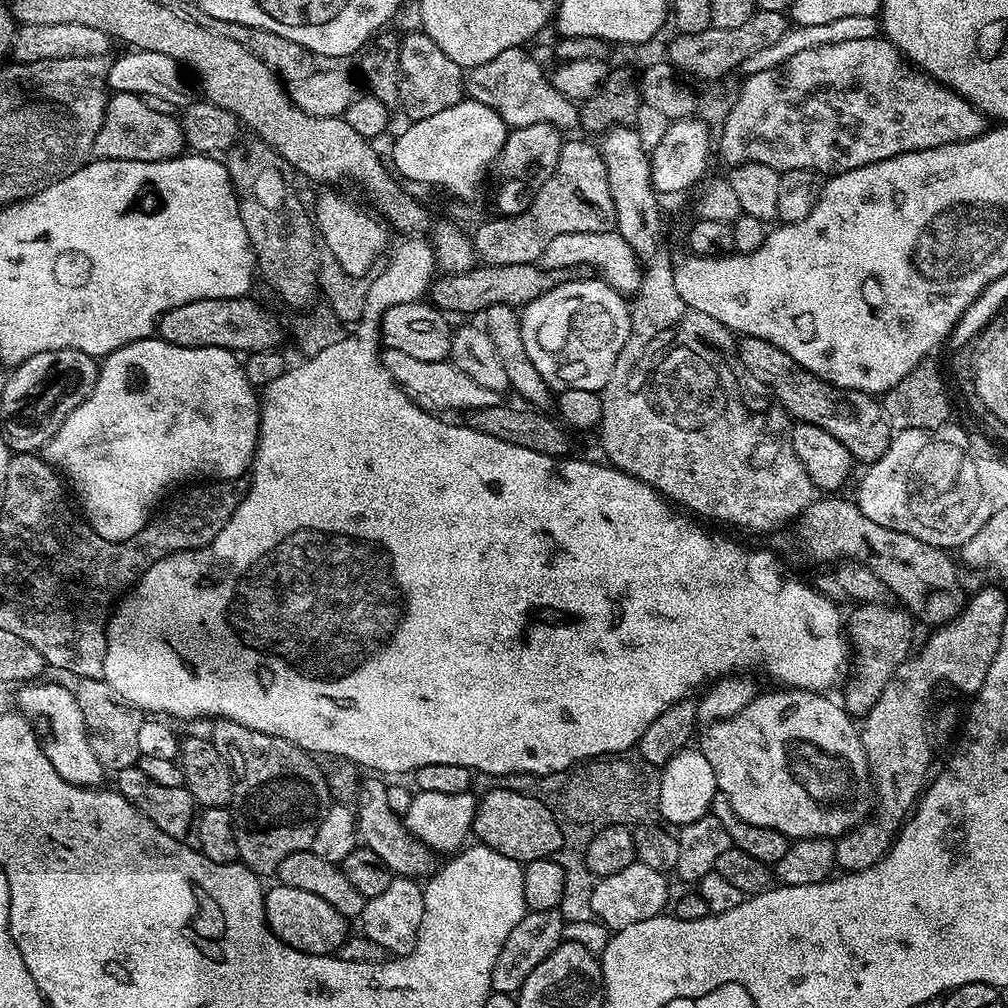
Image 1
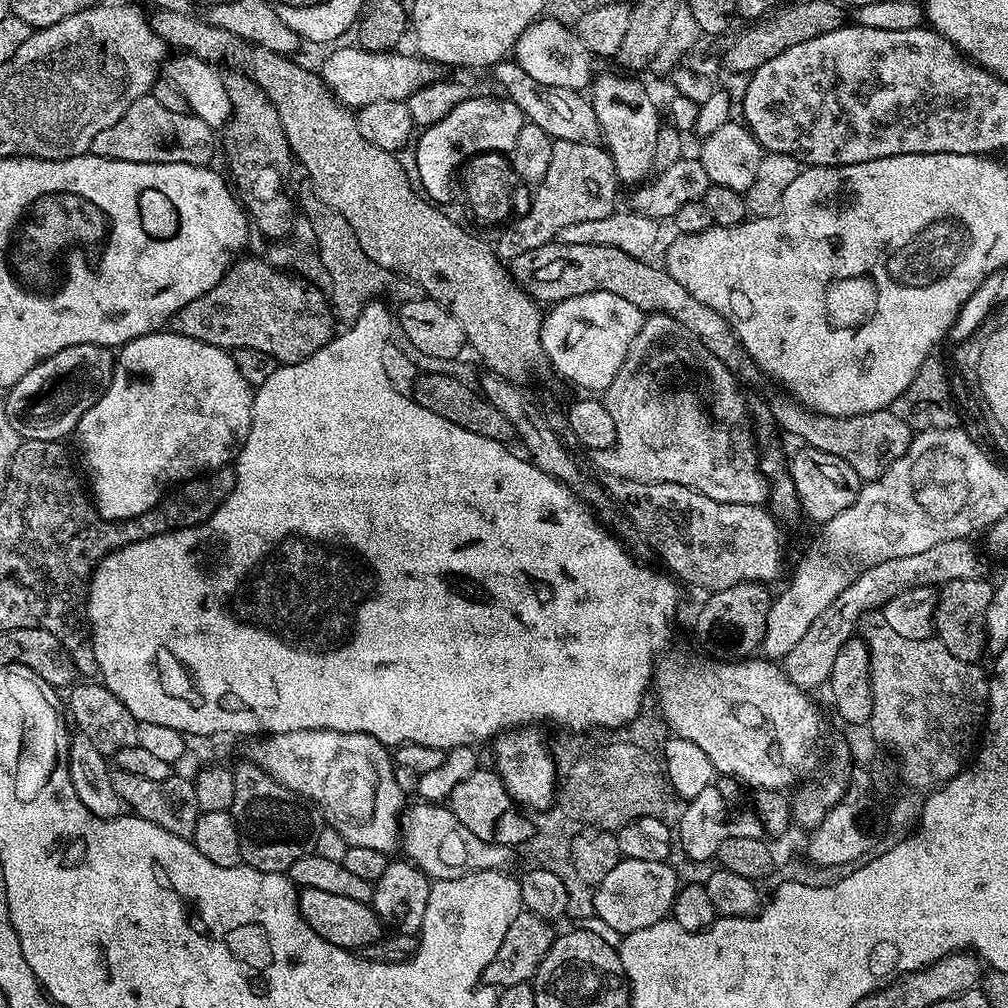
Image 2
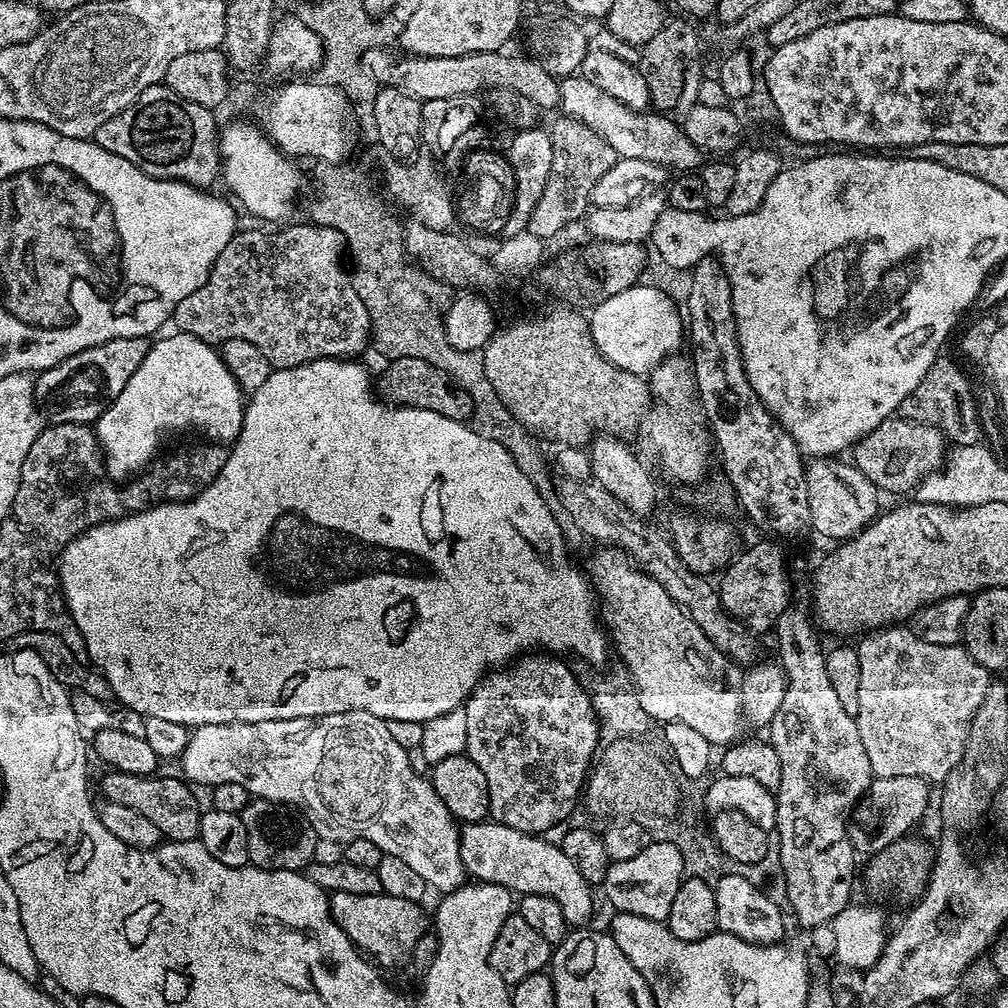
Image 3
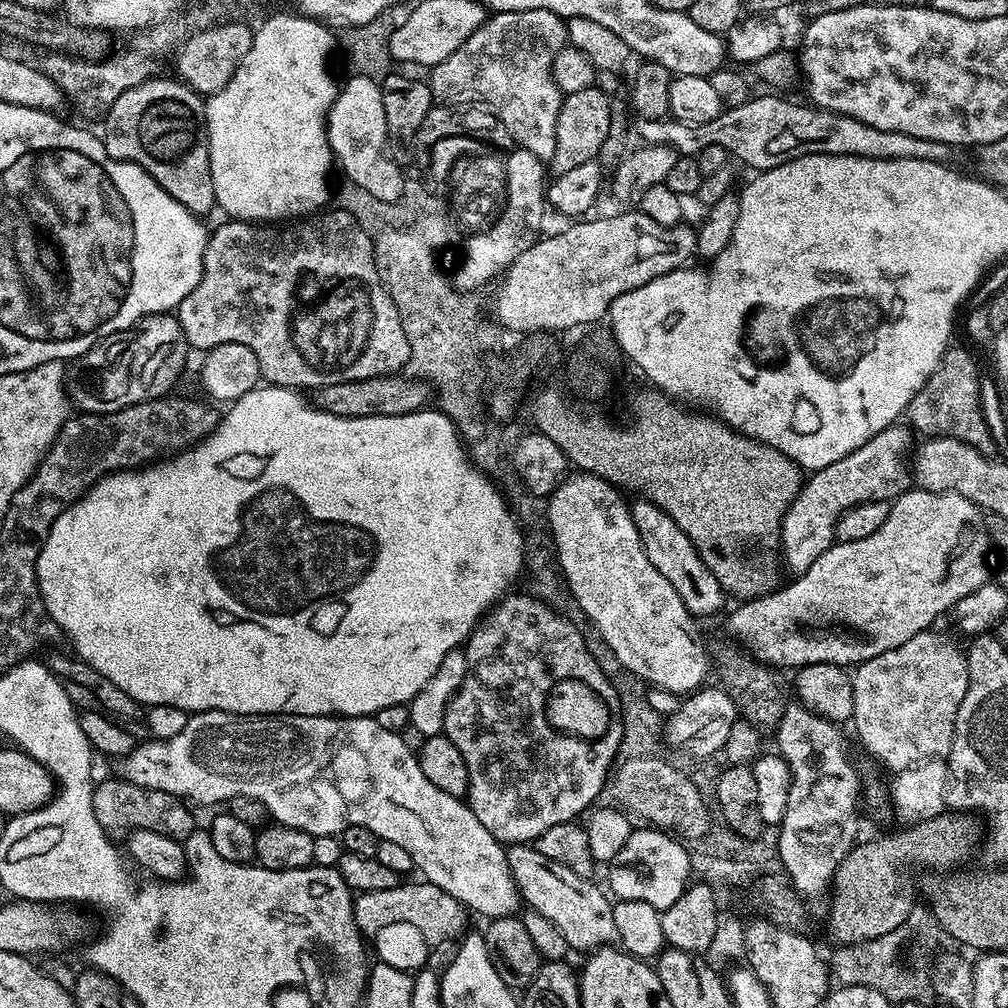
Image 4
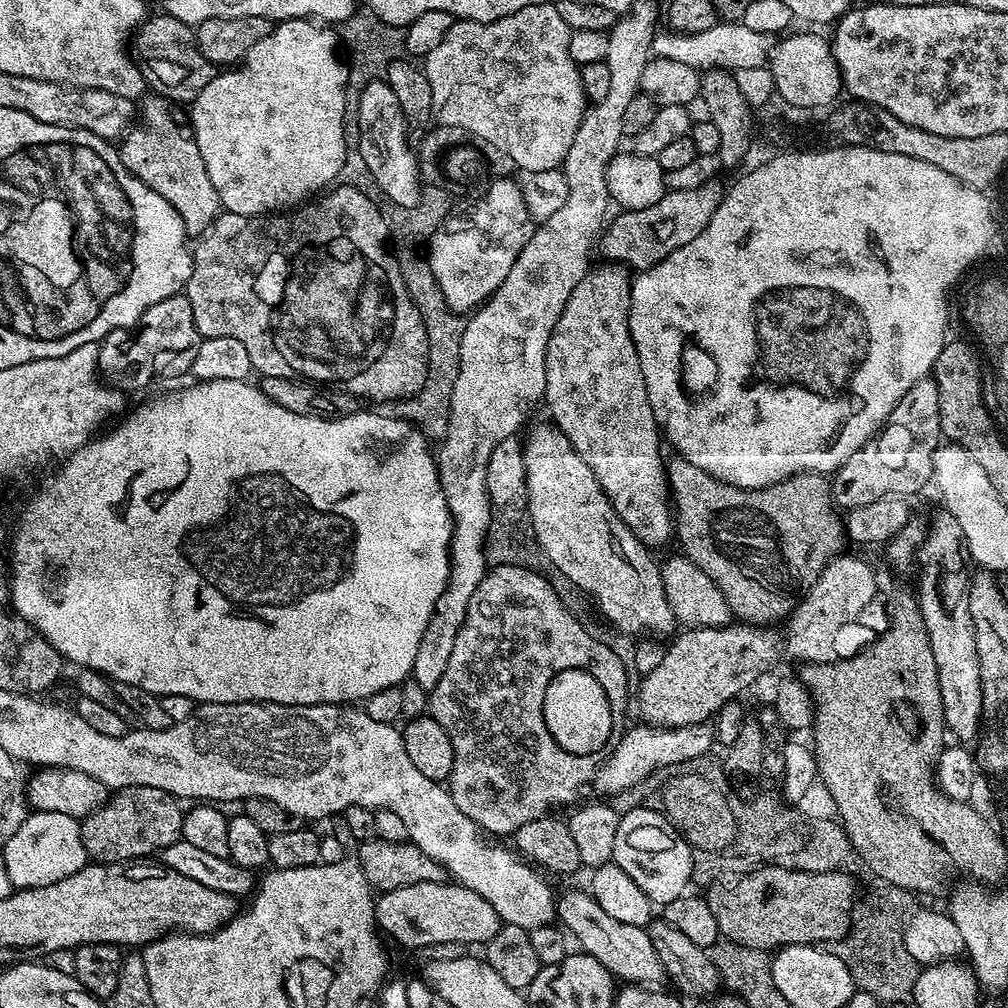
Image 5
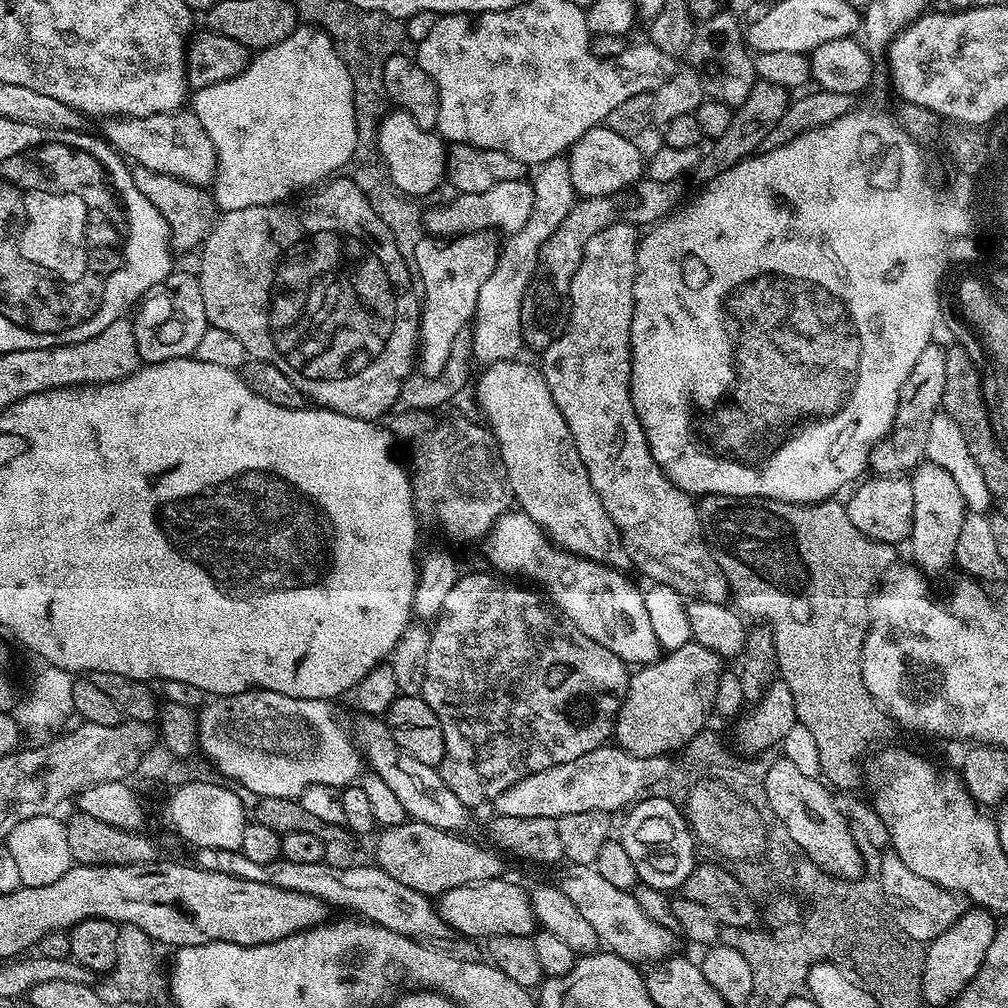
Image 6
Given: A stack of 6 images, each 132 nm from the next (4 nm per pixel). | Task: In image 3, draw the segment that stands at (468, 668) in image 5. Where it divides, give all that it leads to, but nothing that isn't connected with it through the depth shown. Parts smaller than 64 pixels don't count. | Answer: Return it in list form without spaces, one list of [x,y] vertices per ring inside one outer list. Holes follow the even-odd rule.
[[[528,654],[517,659],[514,666],[503,670],[492,670],[477,682],[476,688],[468,695],[462,707],[466,714],[466,746],[464,752],[486,774],[486,790],[488,791],[488,815],[502,826],[510,826],[519,832],[529,834],[548,834],[552,827],[563,825],[565,818],[571,816],[584,791],[589,771],[596,755],[596,743],[600,740],[600,721],[596,719],[596,711],[587,687],[580,685],[580,680],[563,664],[563,659],[552,654]]]

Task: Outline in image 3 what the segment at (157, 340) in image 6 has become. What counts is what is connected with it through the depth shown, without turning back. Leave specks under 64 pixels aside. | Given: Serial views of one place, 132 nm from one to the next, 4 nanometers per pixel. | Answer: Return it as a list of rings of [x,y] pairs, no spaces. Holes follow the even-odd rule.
[[[142,336],[114,338],[66,358],[57,368],[47,368],[34,380],[34,399],[39,411],[53,424],[91,425],[122,394],[122,386],[142,366],[149,347],[149,341]]]

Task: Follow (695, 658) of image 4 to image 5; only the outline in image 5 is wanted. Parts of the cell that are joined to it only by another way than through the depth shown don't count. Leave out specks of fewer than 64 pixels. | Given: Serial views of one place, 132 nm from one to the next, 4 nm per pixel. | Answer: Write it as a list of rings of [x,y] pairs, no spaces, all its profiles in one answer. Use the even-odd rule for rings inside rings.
[[[545,422],[529,434],[528,441],[525,439],[522,447],[528,487],[526,516],[532,519],[531,535],[547,563],[553,564],[574,587],[581,588],[600,607],[601,614],[605,616],[603,619],[617,633],[625,632],[628,636],[640,638],[645,634],[668,632],[672,627],[677,627],[678,621],[670,610],[670,602],[666,602],[666,590],[662,586],[658,560],[652,557],[655,555],[648,545],[632,533],[626,522],[622,522],[602,490],[598,478],[594,478],[590,466],[586,466],[578,450],[574,450],[570,438],[566,438],[566,434],[562,434],[555,424]]]

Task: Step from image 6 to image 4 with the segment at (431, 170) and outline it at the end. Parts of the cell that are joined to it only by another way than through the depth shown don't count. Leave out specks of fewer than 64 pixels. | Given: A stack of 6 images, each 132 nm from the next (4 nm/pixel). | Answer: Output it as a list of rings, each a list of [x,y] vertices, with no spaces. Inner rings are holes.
[[[357,74],[349,75],[349,80],[343,81],[342,87],[337,91],[336,100],[328,111],[328,145],[332,147],[335,163],[347,173],[359,180],[364,188],[371,190],[382,202],[394,202],[403,196],[405,177],[400,177],[400,168],[392,161],[388,153],[388,127],[386,126],[386,106],[382,106],[382,90],[379,83],[369,76]]]

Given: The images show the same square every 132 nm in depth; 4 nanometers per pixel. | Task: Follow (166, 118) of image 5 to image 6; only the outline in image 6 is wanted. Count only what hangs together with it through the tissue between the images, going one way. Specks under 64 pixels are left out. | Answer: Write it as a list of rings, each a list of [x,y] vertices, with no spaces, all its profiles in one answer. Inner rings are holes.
[[[139,166],[132,168],[132,177],[134,186],[138,186],[138,190],[142,190],[146,198],[150,198],[154,210],[158,210],[162,218],[166,218],[168,242],[173,253],[195,253],[203,245],[218,216],[216,201],[213,200],[211,191],[207,187],[199,188],[190,182],[182,182],[170,174],[158,174],[154,170],[146,170]]]

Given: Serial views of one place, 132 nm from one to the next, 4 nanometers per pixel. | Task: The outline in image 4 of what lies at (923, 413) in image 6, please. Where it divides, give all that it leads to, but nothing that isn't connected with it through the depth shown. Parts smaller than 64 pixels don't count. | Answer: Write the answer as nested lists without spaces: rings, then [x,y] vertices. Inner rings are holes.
[[[897,422],[885,432],[874,434],[870,442],[846,454],[846,458],[838,458],[838,462],[830,462],[830,466],[815,469],[809,475],[812,477],[803,481],[794,502],[784,511],[780,527],[778,548],[782,553],[783,567],[785,564],[792,574],[810,570],[810,566],[814,566],[814,562],[818,562],[818,558],[832,547],[836,540],[836,523],[844,512],[868,500],[891,502],[913,487],[914,476],[910,471],[910,453],[914,448],[912,436],[911,427]]]

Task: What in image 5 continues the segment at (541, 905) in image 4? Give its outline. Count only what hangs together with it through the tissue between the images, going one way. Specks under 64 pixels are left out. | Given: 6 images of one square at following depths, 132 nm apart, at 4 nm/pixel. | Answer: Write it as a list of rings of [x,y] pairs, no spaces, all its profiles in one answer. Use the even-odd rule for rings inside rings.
[[[587,891],[559,893],[556,914],[569,937],[575,943],[577,940],[580,943],[577,945],[588,955],[598,958],[598,962],[602,962],[602,966],[606,966],[606,970],[610,970],[617,981],[632,986],[656,986],[660,979],[665,979],[664,966],[650,942],[648,929],[626,926],[610,918],[610,914],[606,914],[606,910],[602,910],[602,906],[598,906],[598,902]]]

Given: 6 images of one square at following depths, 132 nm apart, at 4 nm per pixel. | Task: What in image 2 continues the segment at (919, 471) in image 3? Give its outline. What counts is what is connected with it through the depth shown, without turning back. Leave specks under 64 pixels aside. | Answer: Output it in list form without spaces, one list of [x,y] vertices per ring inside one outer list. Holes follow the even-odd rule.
[[[787,394],[779,395],[768,404],[777,426],[782,431],[797,436],[801,445],[834,454],[834,458],[842,458],[842,462],[850,462],[852,469],[864,482],[878,479],[888,467],[898,462],[898,458],[906,454],[914,435],[913,429],[891,410],[853,416],[823,416],[808,411],[803,404],[799,404]]]

